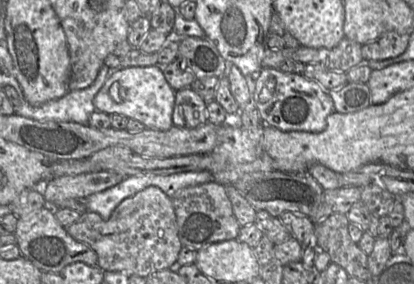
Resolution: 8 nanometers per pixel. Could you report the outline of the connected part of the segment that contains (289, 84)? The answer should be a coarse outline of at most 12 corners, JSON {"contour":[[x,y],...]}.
{"contour":[[263,68],[254,100],[266,125],[325,130],[328,91],[304,75]]}

